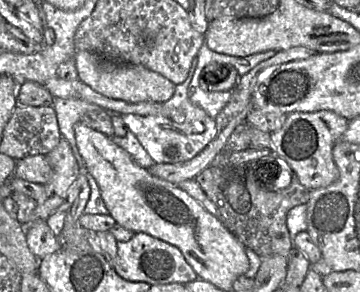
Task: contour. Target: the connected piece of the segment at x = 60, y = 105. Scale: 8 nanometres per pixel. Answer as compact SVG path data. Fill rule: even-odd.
M54 98L53 108L56 113L61 137L69 143L79 165L80 174L85 174L85 163L75 141L74 125L80 121L81 116L87 111L104 109L95 104L74 98Z

